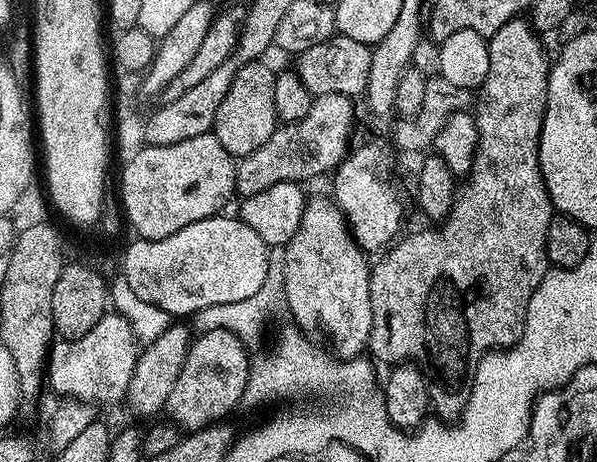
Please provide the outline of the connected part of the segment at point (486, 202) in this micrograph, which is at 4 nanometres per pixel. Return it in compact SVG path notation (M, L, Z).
M525 16L514 17L500 31L496 31L488 38L488 75L484 79L480 96L482 106L474 113L474 122L478 128L478 150L474 153L474 162L469 173L465 174L463 183L457 190L454 205L446 220L441 222L431 233L407 232L396 244L393 244L378 262L373 262L370 270L370 294L372 295L372 331L368 353L375 362L390 361L389 363L410 363L417 365L426 375L430 384L430 404L433 412L441 420L450 423L461 418L466 404L470 398L470 387L474 383L474 372L478 370L480 359L491 351L502 351L511 345L515 345L524 331L528 303L540 287L540 279L544 279L548 262L546 260L546 240L548 239L548 223L556 215L552 199L546 190L546 184L542 178L538 163L538 137L542 133L542 124L546 114L546 88L550 82L551 62L546 61L546 53L542 50L543 38L535 33L529 20Z

